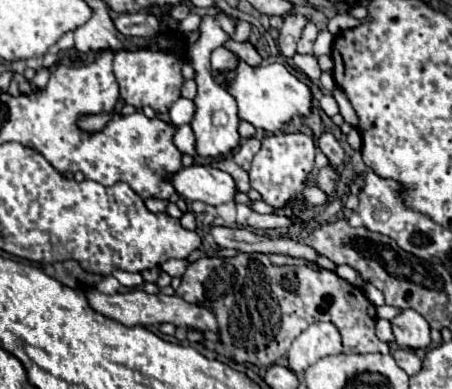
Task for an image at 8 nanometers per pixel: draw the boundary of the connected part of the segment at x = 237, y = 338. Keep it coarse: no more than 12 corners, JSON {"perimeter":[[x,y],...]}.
{"perimeter":[[203,256],[175,294],[215,352],[265,368],[317,320],[389,352],[361,288],[305,260]]}

